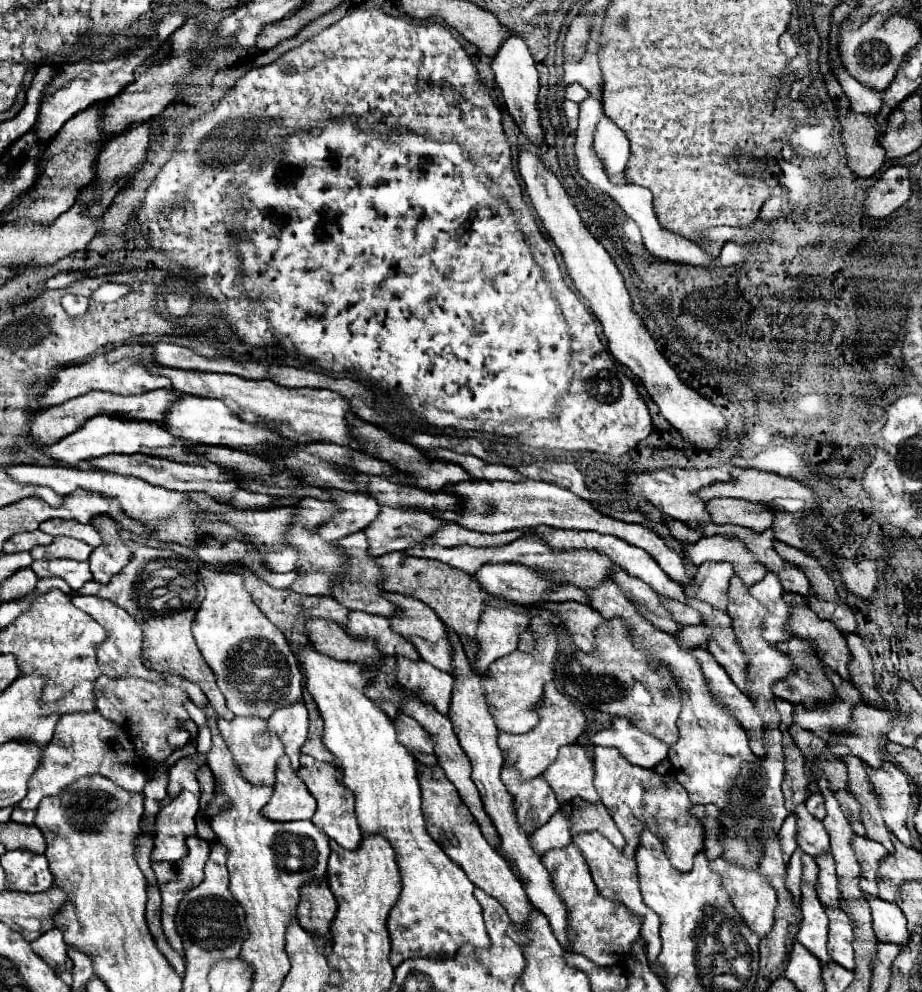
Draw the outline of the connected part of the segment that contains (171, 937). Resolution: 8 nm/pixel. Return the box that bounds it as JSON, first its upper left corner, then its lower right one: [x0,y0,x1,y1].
[152,836,210,954]

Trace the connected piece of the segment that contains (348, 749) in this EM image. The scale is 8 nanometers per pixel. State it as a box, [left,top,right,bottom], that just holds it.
[290,642,488,966]

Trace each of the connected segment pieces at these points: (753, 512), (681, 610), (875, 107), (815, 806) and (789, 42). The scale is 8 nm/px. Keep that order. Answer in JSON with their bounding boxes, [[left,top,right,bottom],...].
[[708,498,774,532],[662,598,702,626],[832,60,884,116],[806,792,826,820],[779,33,798,59]]

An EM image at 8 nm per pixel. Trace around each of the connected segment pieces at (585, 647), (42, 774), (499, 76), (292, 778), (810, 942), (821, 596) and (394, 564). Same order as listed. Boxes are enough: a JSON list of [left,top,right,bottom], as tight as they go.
[[542,602,604,652],[16,710,148,810],[490,34,544,140],[262,756,316,822],[796,854,834,966],[778,542,856,634],[378,552,486,656]]

